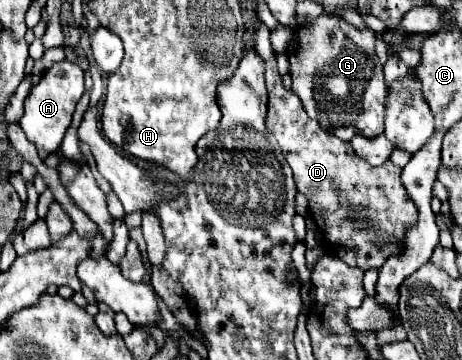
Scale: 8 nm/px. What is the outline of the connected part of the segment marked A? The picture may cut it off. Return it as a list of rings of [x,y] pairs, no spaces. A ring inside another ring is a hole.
[[[67,59],[53,63],[51,69],[47,69],[39,77],[39,81],[31,85],[31,91],[25,99],[25,113],[19,119],[19,127],[25,131],[27,139],[37,147],[41,159],[59,149],[61,139],[67,127],[71,125],[71,117],[81,95],[83,95],[83,69]]]

